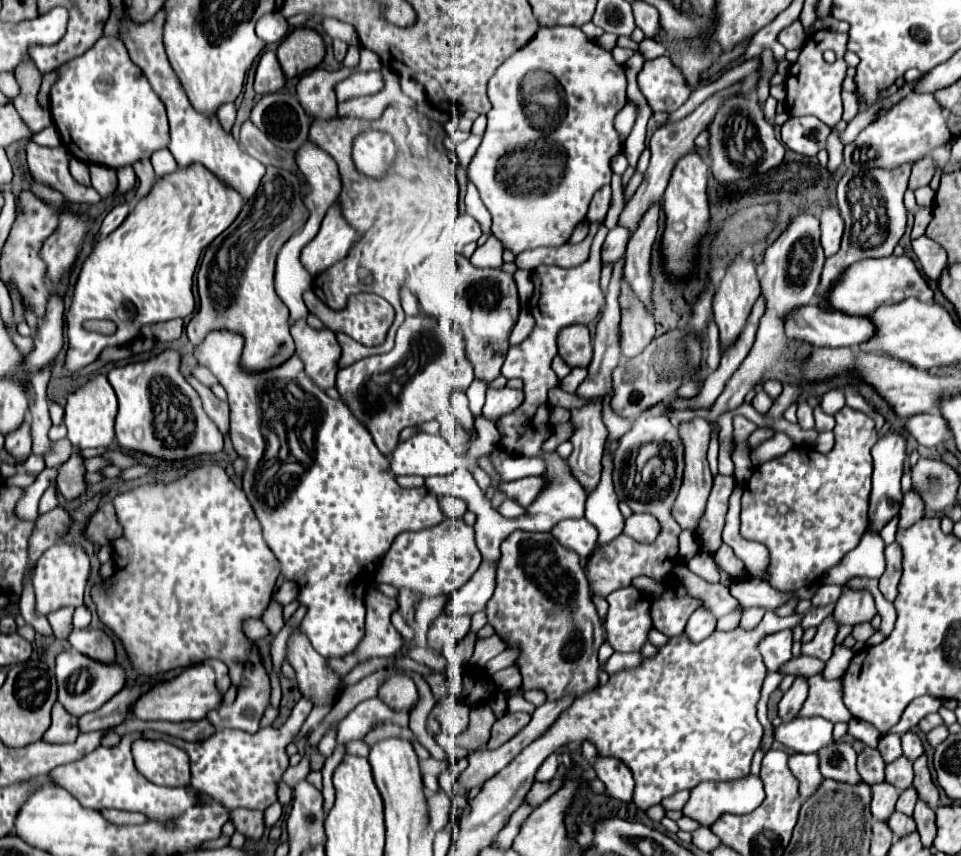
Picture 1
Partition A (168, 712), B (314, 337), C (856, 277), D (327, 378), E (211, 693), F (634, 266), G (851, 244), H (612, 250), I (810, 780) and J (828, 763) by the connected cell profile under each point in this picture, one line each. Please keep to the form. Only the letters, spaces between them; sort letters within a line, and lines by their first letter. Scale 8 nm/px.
A E
B D
C
F
G
H
I
J

